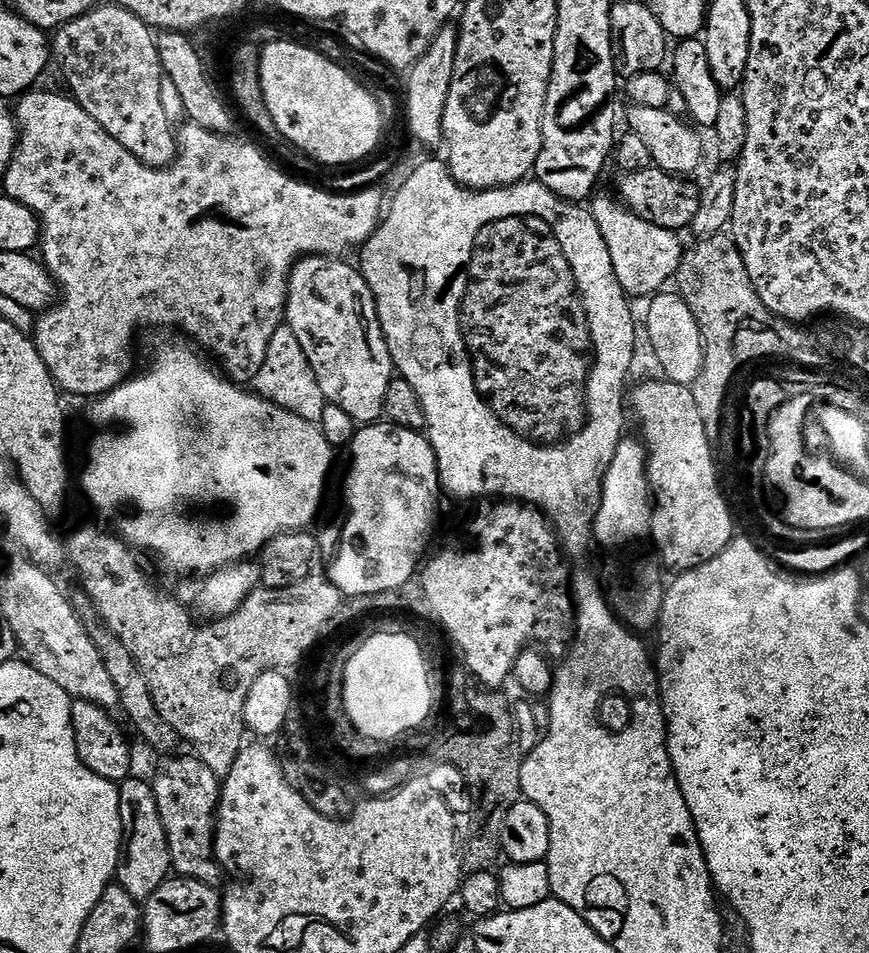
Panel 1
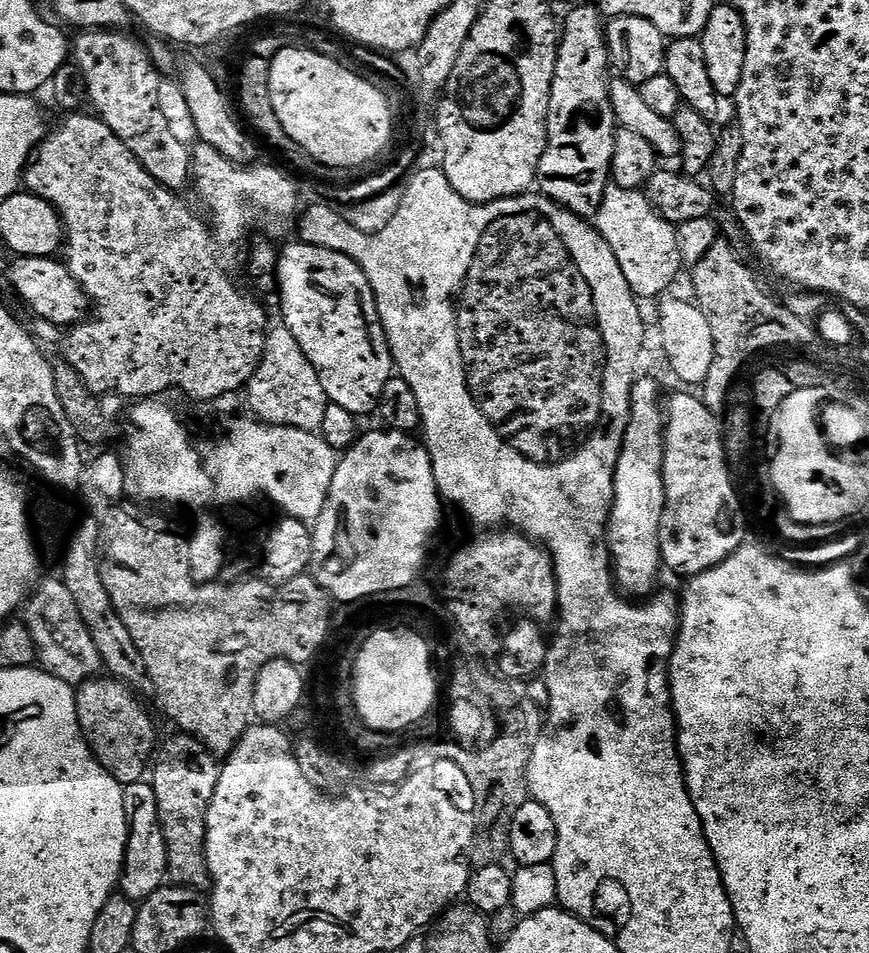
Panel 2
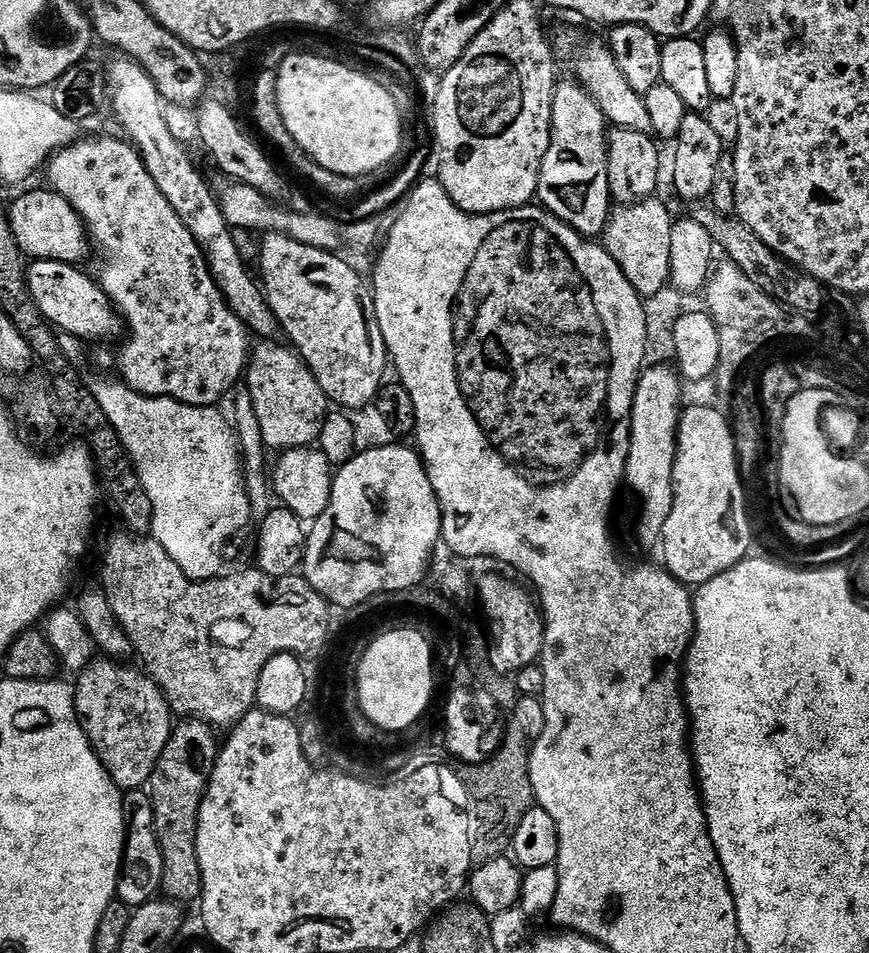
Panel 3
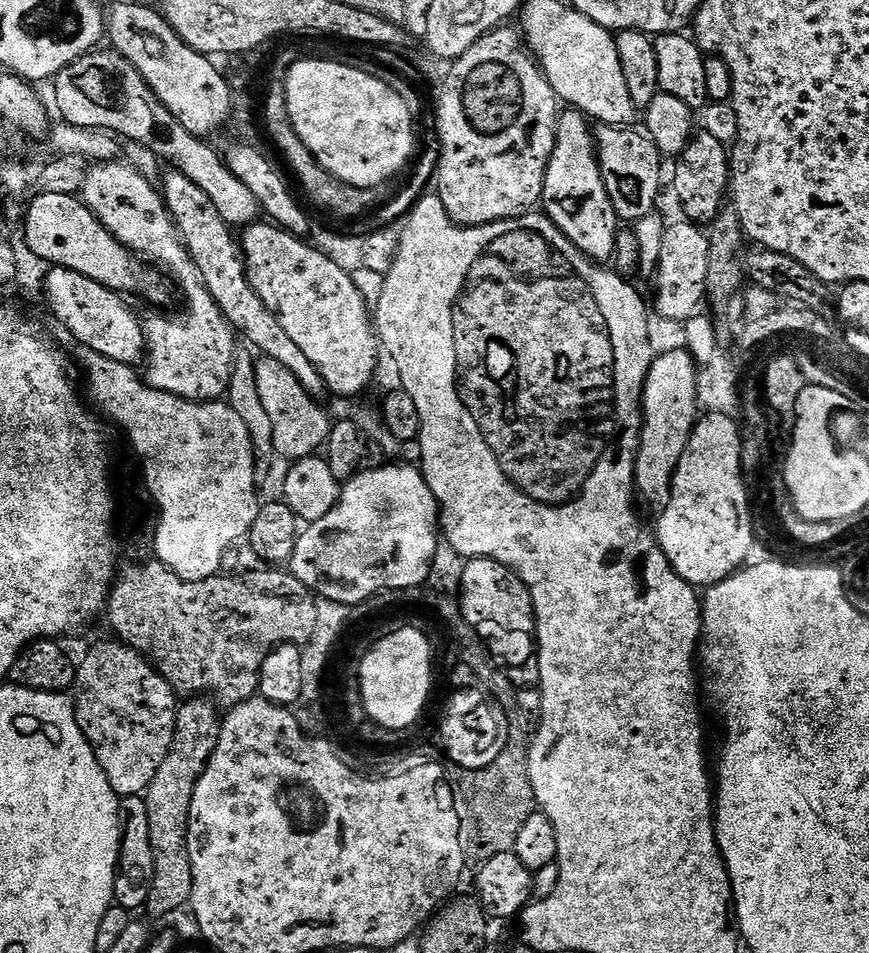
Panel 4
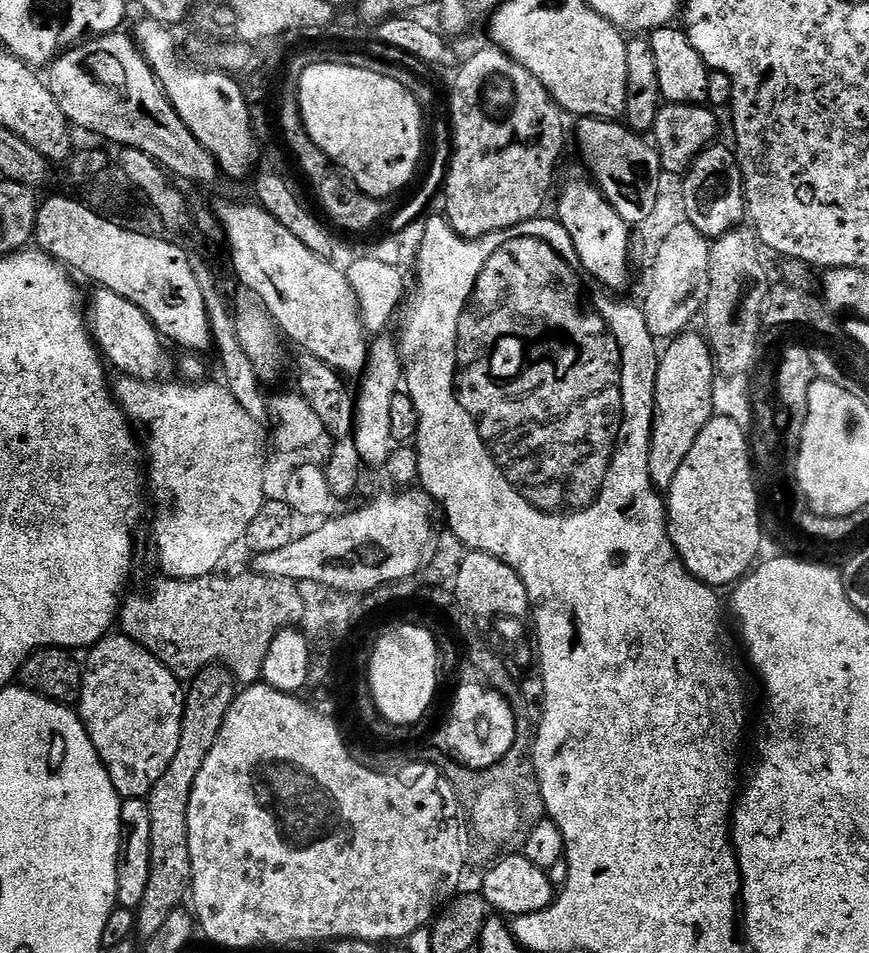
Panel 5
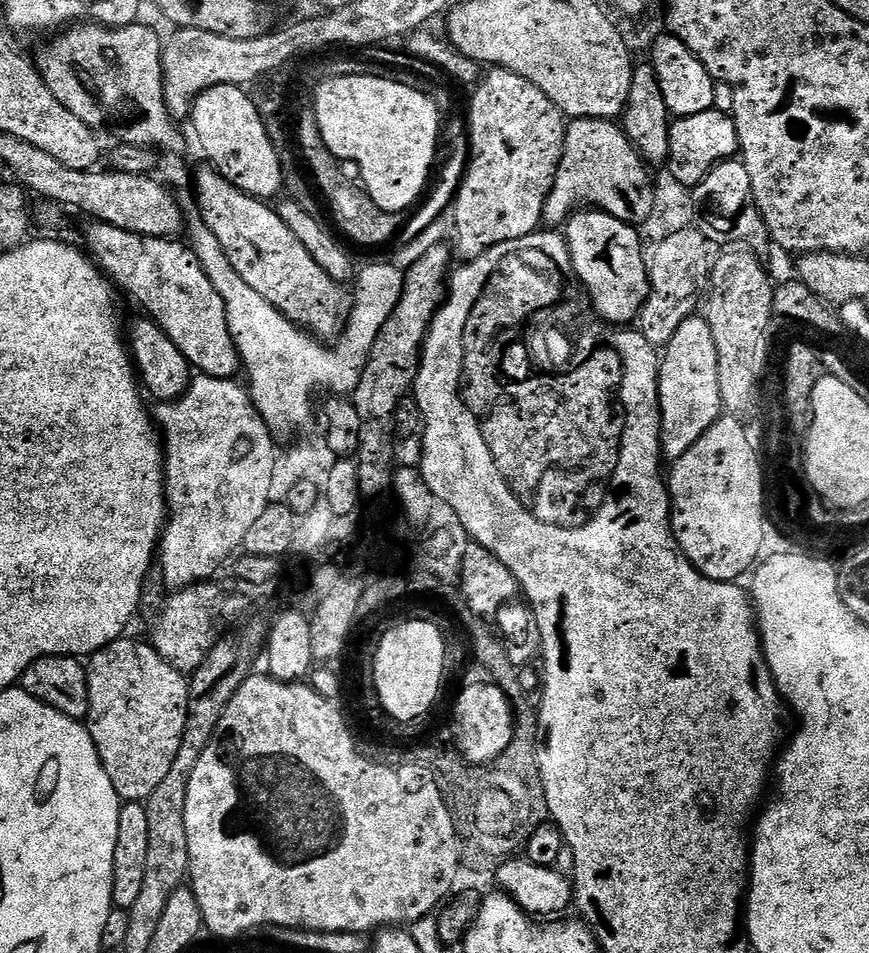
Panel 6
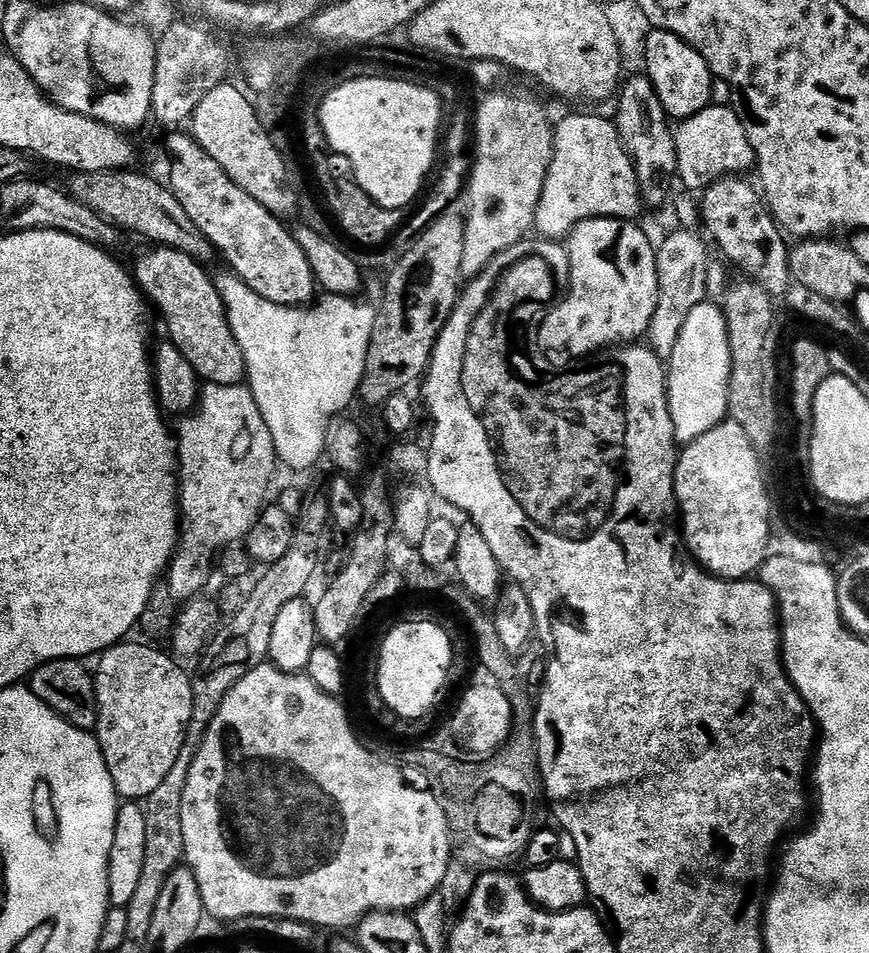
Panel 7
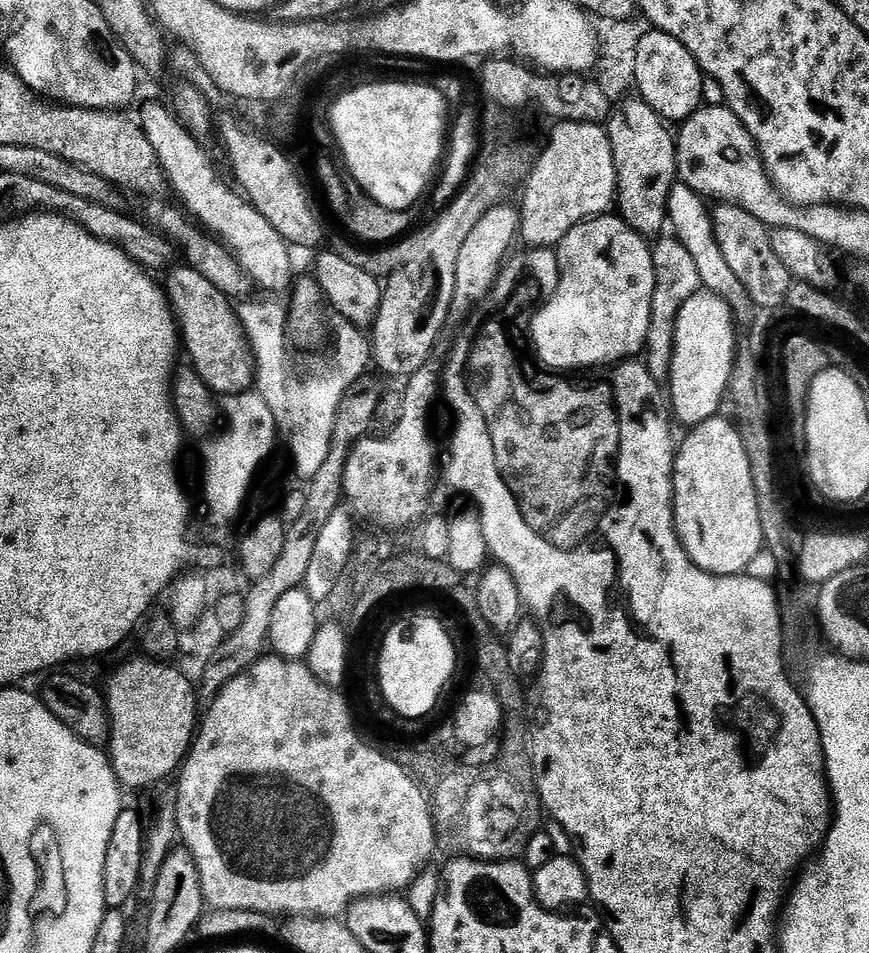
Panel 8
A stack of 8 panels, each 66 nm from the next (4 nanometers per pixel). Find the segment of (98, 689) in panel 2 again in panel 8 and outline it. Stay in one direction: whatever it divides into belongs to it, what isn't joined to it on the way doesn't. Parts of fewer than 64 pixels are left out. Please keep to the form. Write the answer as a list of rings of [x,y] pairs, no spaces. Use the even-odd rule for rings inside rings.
[[[159,659],[128,660],[112,672],[106,687],[106,751],[125,789],[152,788],[184,763],[198,731],[197,689],[176,666]]]

